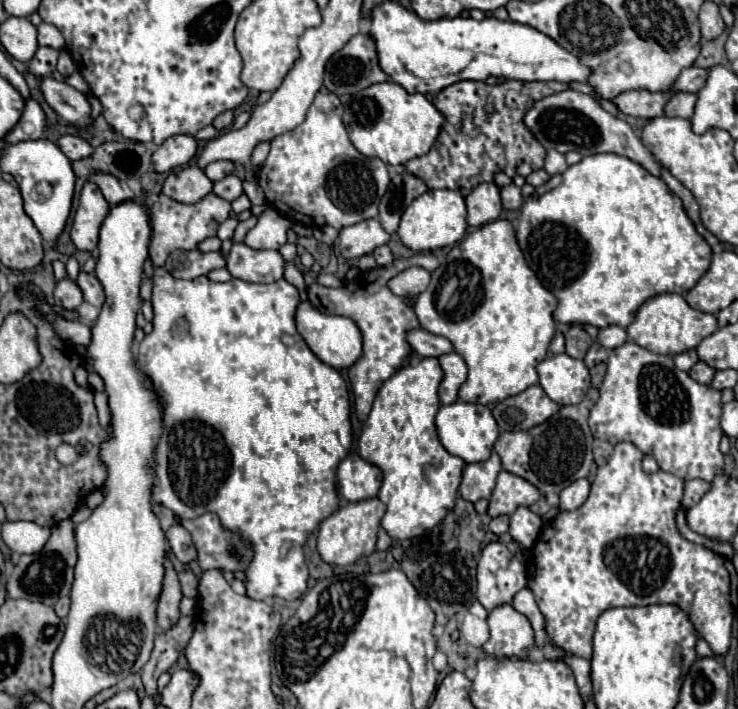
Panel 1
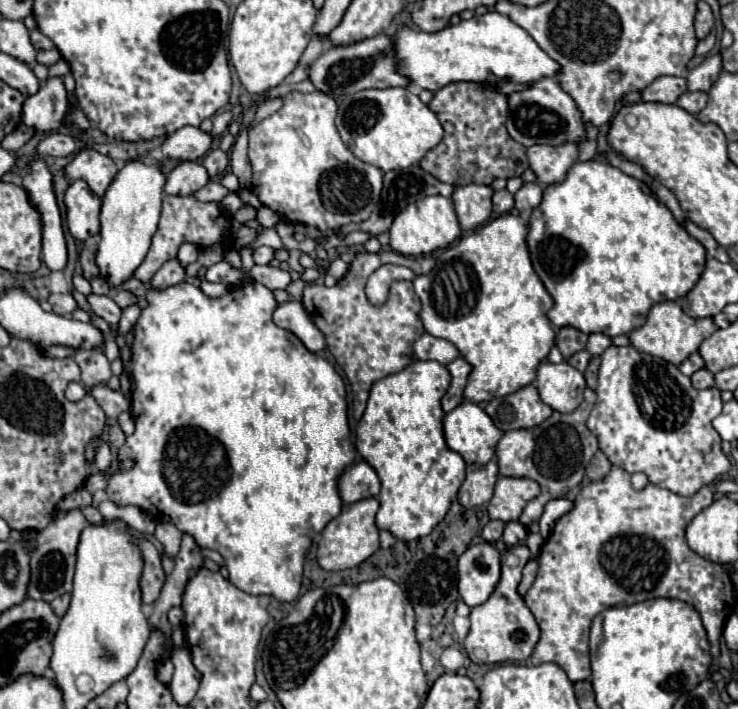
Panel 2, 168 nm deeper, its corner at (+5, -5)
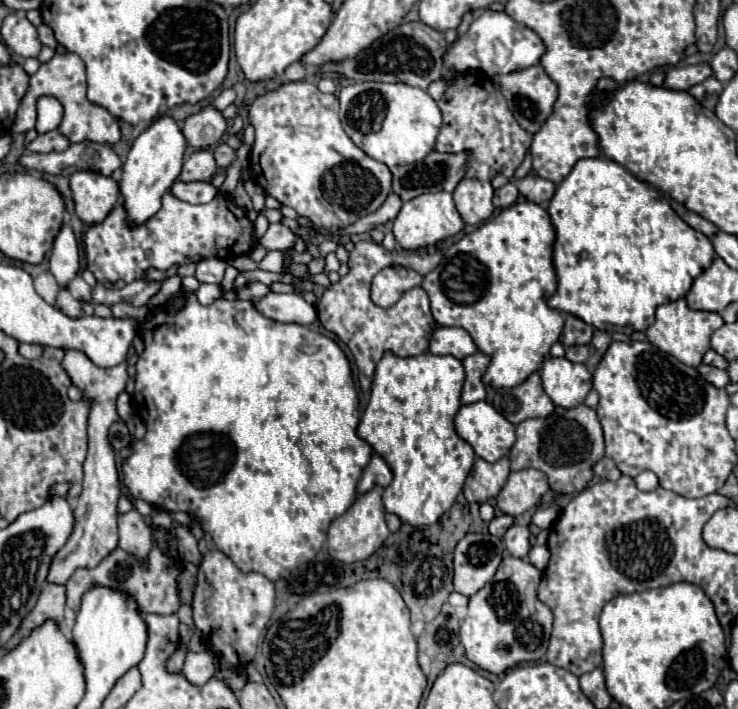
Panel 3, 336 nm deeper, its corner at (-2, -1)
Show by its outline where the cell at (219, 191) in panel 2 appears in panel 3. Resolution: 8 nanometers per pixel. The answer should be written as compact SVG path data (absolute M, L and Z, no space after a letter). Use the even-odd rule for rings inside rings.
M176 181L172 185L172 193L188 203L208 203L212 201L220 191L212 183L182 183Z

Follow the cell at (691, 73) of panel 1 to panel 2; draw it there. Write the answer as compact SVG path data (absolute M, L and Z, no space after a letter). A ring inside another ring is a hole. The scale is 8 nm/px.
M709 55L687 75L689 91L709 91L721 73L721 55Z

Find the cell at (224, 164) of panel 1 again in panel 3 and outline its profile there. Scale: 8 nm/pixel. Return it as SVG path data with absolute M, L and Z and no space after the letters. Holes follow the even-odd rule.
M220 143L214 149L214 159L216 159L216 165L220 169L226 169L232 163L232 159L234 159L234 149L230 145L226 145L226 143Z

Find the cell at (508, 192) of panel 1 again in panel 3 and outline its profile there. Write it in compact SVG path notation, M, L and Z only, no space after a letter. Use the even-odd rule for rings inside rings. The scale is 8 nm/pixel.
M506 183L504 187L494 191L494 205L496 207L510 207L518 201L518 189L514 183Z

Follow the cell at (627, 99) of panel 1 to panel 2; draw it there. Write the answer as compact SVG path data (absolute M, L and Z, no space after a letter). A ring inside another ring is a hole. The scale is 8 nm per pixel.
M657 77L649 87L641 91L643 101L659 101L659 103L675 103L679 95L687 91L685 77Z

